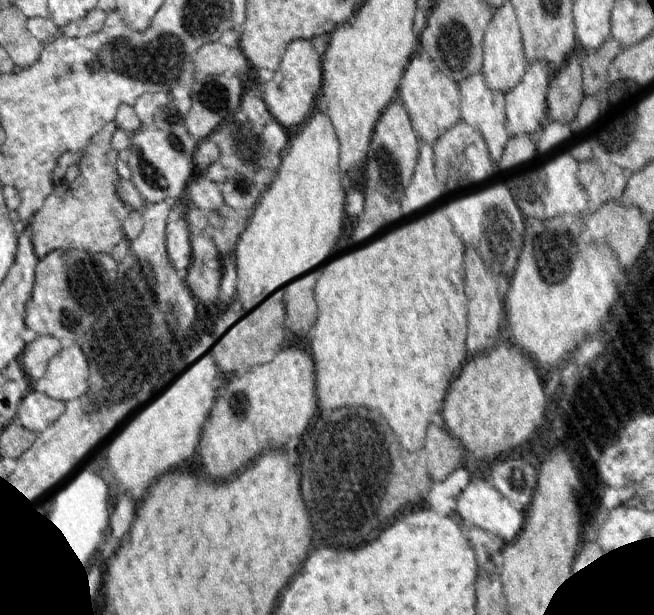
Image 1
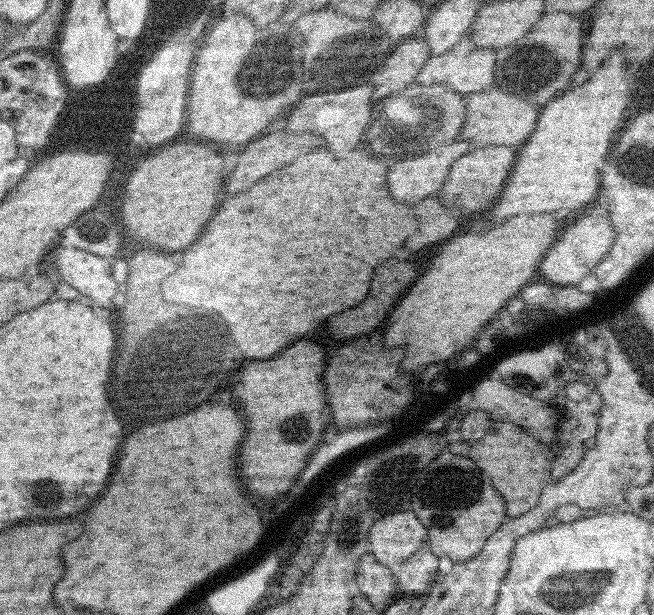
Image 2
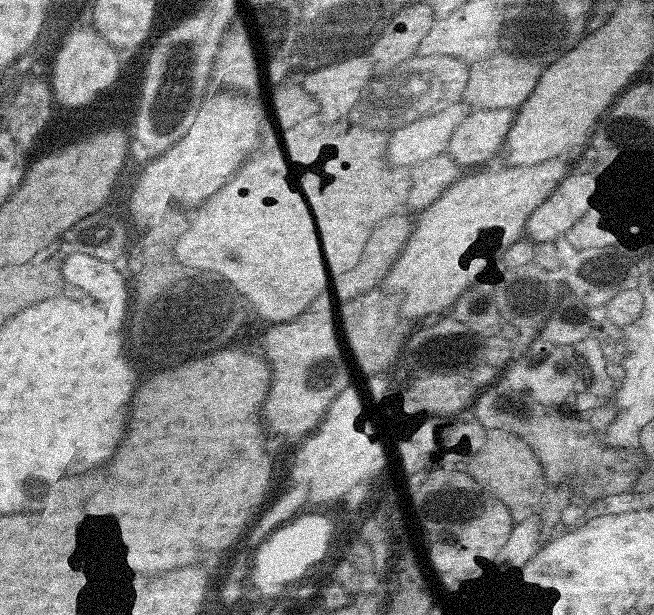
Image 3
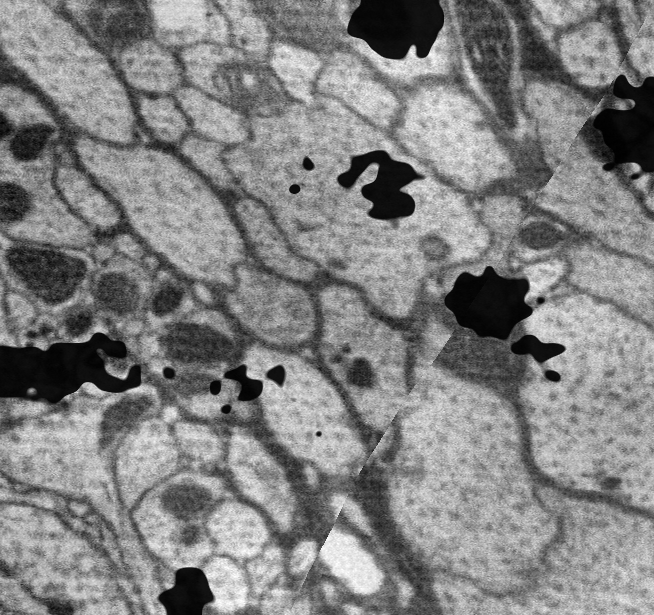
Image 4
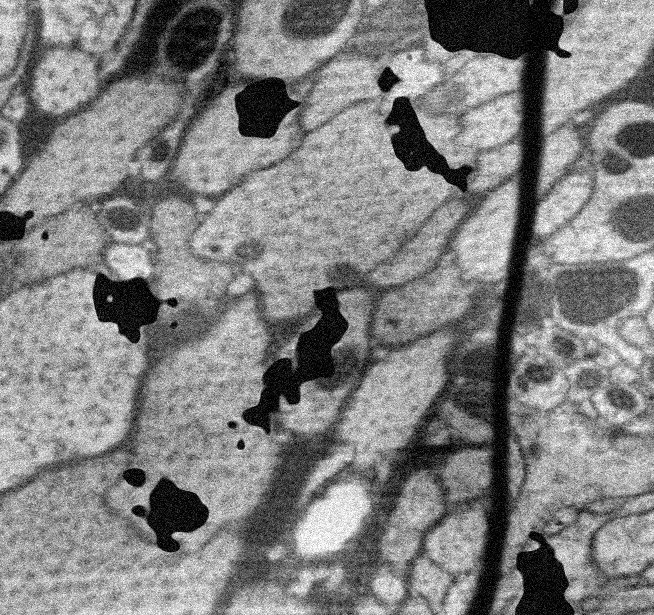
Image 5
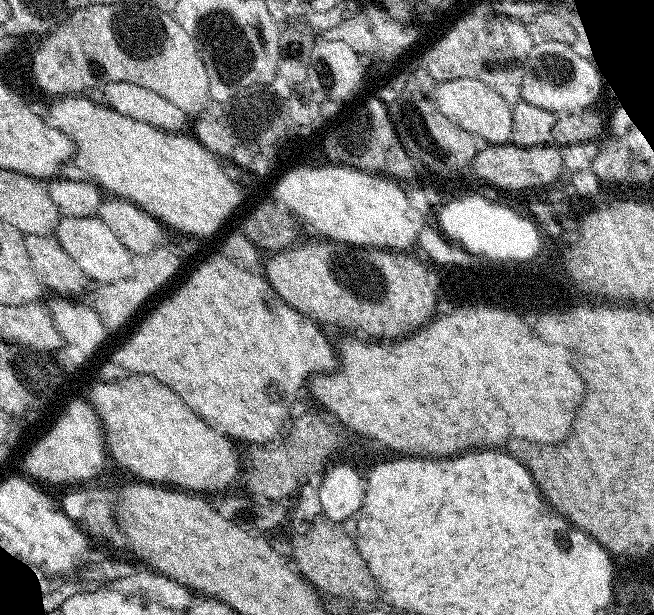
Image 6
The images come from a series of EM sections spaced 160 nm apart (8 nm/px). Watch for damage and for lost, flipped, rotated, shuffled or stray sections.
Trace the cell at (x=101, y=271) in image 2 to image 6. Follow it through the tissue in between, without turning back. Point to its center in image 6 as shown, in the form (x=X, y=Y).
(x=340, y=496)

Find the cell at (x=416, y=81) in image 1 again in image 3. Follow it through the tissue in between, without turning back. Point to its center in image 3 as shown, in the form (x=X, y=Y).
(x=501, y=82)

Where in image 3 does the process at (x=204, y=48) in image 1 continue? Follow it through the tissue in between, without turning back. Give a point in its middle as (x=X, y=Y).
(x=626, y=307)

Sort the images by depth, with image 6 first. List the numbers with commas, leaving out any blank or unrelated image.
6, 5, 4, 3, 2, 1

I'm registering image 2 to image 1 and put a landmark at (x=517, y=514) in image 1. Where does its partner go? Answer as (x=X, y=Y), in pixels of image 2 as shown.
(x=53, y=246)

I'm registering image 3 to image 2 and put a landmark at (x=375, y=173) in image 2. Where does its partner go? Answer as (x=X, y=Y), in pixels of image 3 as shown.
(x=360, y=151)

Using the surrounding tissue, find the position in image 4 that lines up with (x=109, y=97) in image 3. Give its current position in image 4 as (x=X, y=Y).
(x=558, y=69)

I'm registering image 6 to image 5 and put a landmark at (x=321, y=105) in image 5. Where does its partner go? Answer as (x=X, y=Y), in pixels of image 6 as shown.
(x=122, y=381)

